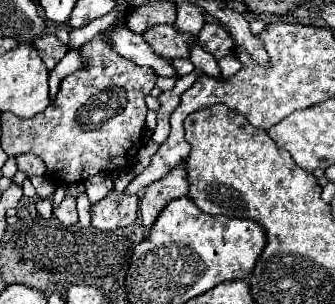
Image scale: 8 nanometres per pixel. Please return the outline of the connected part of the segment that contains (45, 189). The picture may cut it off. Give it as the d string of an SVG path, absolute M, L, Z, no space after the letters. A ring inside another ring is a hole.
M34 176L34 178L30 178L30 180L32 180L32 186L36 188L36 196L38 196L40 200L50 198L50 196L54 194L54 184L52 184L46 176Z

